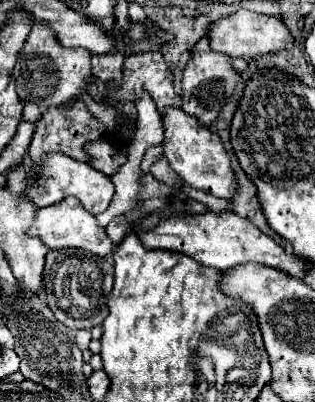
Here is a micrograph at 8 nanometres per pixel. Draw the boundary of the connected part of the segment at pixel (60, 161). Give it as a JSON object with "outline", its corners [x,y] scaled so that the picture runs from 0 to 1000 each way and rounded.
{"outline":[[[149,381],[137,386],[137,400],[105,420],[86,420],[86,465],[73,475],[73,490],[92,495],[111,515],[149,515],[149,510],[168,510],[168,505],[187,505],[200,500],[206,490],[232,485],[244,490],[263,515],[295,530],[295,535],[314,535],[327,530],[352,495],[359,495],[359,455],[340,435],[314,430],[308,420],[295,420],[283,405],[270,400],[244,400],[244,396],[225,396],[200,381]]]}

